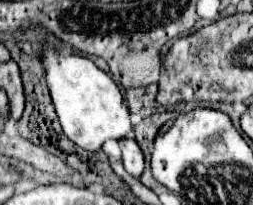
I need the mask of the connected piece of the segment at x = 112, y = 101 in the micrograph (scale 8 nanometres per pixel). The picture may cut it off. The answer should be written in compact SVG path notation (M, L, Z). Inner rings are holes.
M52 43L42 47L40 55L46 71L46 83L56 107L60 125L70 141L88 151L98 151L106 139L124 139L132 135L128 109L122 105L122 93L108 73L96 67L88 57L62 55Z

